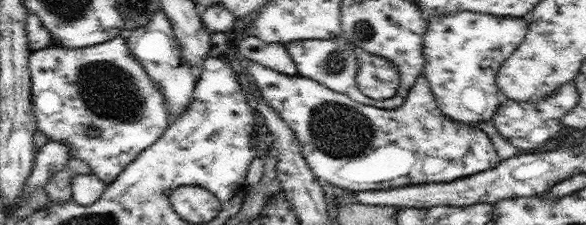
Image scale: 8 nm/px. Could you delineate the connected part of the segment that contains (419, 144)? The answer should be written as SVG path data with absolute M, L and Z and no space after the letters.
M248 58L242 64L248 64L248 68L244 70L257 83L265 102L279 113L279 117L293 131L310 170L317 177L344 190L388 190L428 182L449 183L491 169L501 161L485 131L479 127L471 128L467 124L453 122L443 115L433 98L430 83L422 73L411 86L403 105L389 110L376 108L375 105L357 104L311 78L279 73Z

